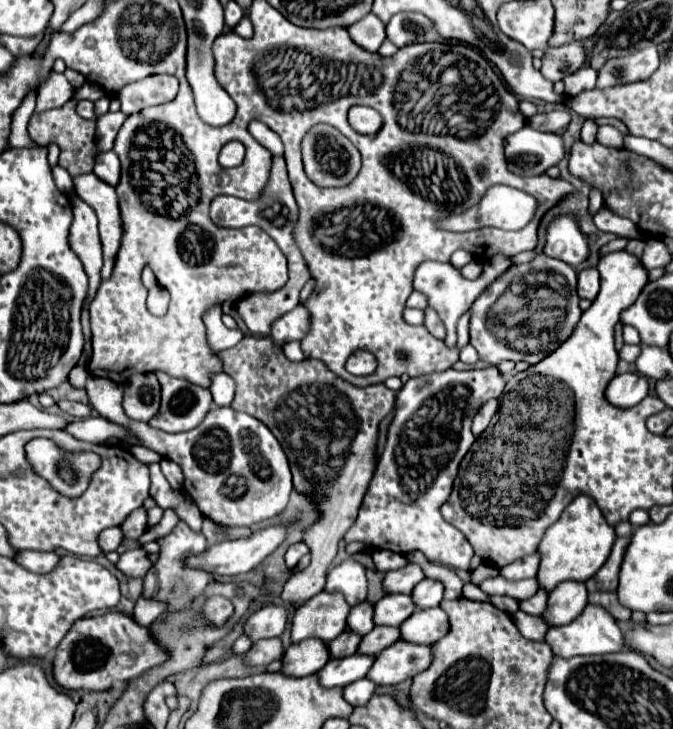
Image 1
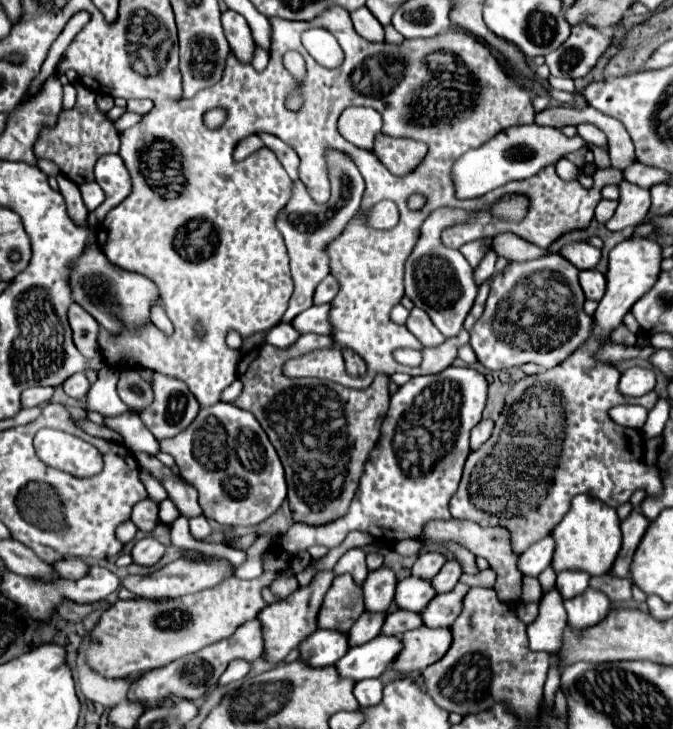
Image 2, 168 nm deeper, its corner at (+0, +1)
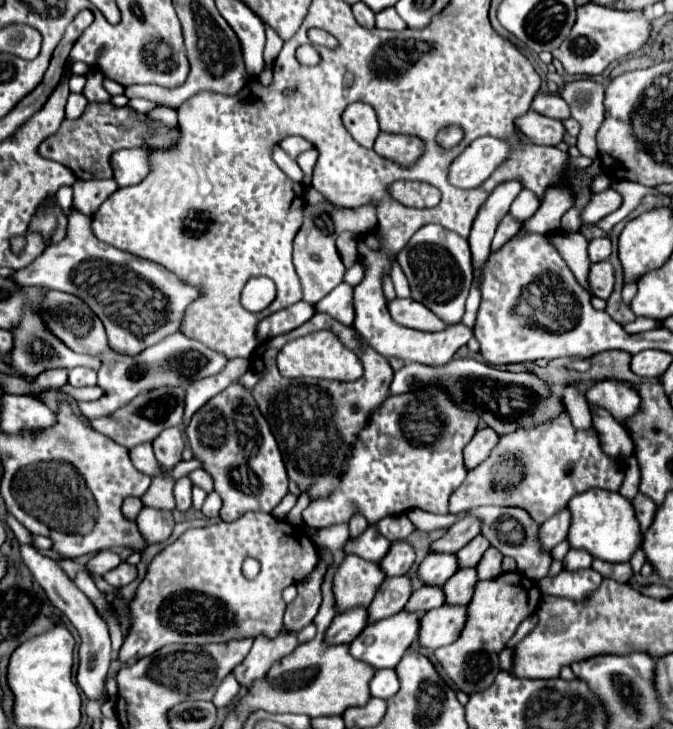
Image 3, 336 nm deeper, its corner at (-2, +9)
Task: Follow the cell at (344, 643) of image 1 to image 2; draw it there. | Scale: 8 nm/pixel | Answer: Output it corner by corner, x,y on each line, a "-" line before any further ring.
364,612
354,622
354,626
348,632
348,644
350,644
350,648
362,646
362,644
370,642
372,638
376,638
378,632
380,632
380,628
382,628
382,622
384,622
384,614
368,614
368,612

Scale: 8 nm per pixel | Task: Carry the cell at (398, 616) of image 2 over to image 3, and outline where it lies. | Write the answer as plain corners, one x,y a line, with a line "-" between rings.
422,586
422,588
418,588
418,590
410,596
410,600
408,600
408,604
406,604
406,610
424,614
424,612
428,612
428,610
432,610
432,608
442,606
442,604
444,604
444,592
442,592
442,588

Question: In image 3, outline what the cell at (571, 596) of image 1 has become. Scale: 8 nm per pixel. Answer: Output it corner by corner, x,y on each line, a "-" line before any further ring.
570,548
570,552
564,558
564,568
566,570
580,570
580,568
590,568
592,564
592,554
586,550
578,550
578,548

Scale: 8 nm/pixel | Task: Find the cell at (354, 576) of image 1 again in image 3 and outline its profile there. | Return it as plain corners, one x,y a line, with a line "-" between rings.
352,516
352,520
348,522
348,526
350,526
350,536
358,536
358,534
362,534
364,530
366,530
366,526
368,526
368,520
364,520
364,516

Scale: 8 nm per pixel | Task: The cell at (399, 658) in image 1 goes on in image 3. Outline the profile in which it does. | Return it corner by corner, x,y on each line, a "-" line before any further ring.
444,604
424,614
420,620
420,636
418,636
422,646
436,650
440,646
452,644
466,624
468,616
466,612
468,612
466,606

